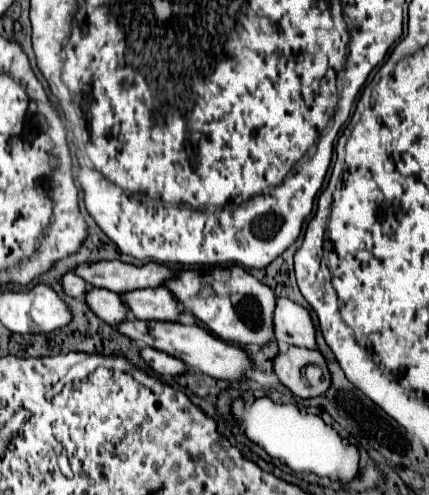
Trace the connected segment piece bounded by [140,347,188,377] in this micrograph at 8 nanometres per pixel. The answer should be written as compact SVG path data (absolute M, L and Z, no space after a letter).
M142 347L140 353L142 353L144 361L146 361L158 375L176 377L176 375L184 375L184 373L188 371L188 367L186 367L180 359L164 353L164 351L158 351L158 349L152 349L152 347Z

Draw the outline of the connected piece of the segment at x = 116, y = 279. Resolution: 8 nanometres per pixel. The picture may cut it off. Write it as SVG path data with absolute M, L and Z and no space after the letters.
M98 261L92 265L80 265L74 269L74 273L84 277L88 285L102 287L114 293L130 293L134 289L160 287L176 277L178 271L158 263L146 263L138 267L122 261Z

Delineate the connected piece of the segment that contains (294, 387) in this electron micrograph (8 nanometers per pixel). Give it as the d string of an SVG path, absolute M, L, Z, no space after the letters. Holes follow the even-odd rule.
M290 347L286 353L278 353L274 371L280 381L302 399L324 395L332 385L326 359L318 349ZM320 379L322 383L318 383Z

